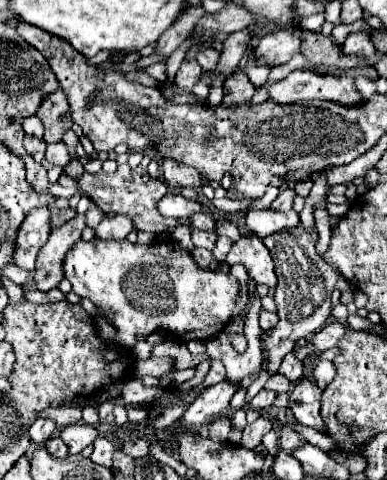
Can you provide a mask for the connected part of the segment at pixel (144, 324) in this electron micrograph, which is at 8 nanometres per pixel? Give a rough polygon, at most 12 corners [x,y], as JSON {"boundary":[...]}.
{"boundary":[[78,241],[72,291],[132,347],[218,335],[240,283],[178,243]]}

